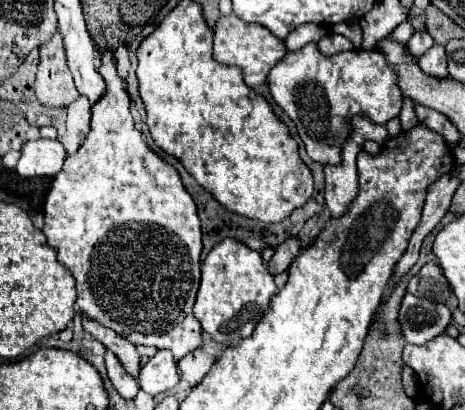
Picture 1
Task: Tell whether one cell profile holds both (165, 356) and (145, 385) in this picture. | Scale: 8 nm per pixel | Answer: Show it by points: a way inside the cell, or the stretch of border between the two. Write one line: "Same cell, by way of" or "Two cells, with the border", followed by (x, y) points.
Same cell, by way of (155, 377)

